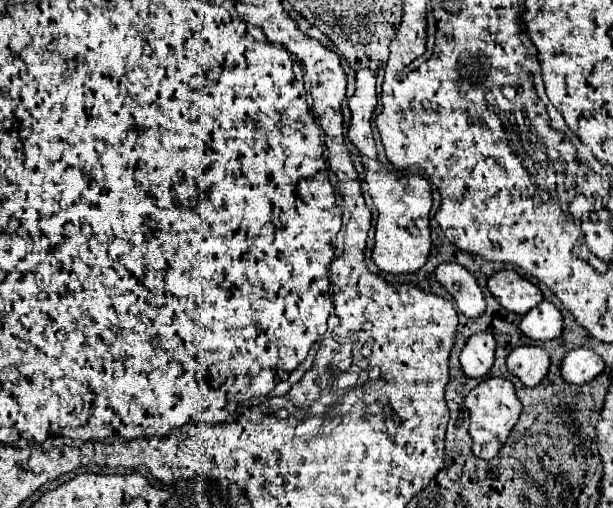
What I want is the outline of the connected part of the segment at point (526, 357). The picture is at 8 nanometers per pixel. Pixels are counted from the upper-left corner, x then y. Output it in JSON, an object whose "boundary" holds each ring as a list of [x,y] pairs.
{"boundary":[[[537,345],[515,347],[507,357],[507,369],[521,379],[523,385],[535,387],[549,369],[549,355]]]}

